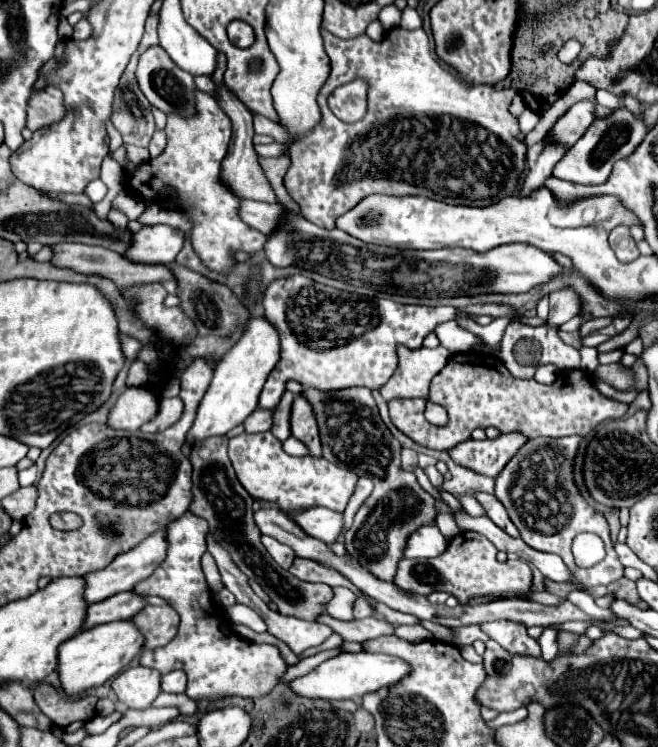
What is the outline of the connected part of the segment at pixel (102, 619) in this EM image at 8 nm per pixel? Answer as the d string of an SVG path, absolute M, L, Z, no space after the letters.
M123 591L117 593L105 601L93 603L87 609L87 621L85 621L85 629L87 627L95 627L101 623L111 623L111 621L121 621L121 619L131 619L135 617L139 611L145 609L145 599L141 595L137 595L135 591Z

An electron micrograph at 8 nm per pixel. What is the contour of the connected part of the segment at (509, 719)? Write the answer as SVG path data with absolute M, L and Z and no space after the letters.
M521 707L521 709L515 709L515 711L499 713L493 721L489 721L489 725L493 725L493 729L499 729L501 725L511 725L511 723L517 723L517 721L521 721L525 717L527 717L527 709Z

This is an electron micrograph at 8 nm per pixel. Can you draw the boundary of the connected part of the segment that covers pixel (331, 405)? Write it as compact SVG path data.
M305 389L303 397L313 405L319 423L323 457L375 483L371 497L355 515L353 527L345 533L347 553L377 579L393 583L407 539L423 525L433 525L437 517L433 497L419 485L413 473L401 469L401 445L379 417L369 389L343 389L341 393L319 393Z

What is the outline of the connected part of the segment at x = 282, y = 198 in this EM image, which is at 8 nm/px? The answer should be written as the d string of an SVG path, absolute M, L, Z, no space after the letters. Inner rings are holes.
M283 155L268 159L258 157L258 160L267 180L277 196L278 202L286 209L296 214L301 214L298 204L291 199L283 184L284 175L290 166L290 158L287 155Z

